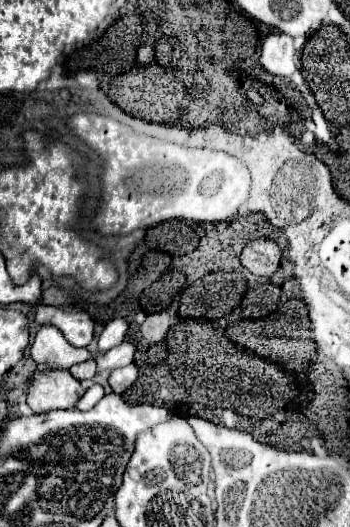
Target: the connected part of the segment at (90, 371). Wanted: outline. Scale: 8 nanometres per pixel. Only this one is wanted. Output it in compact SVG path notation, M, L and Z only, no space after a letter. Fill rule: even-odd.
M85 361L85 363L79 363L75 367L71 367L71 375L79 381L87 381L87 379L93 379L97 373L97 363L95 361Z

